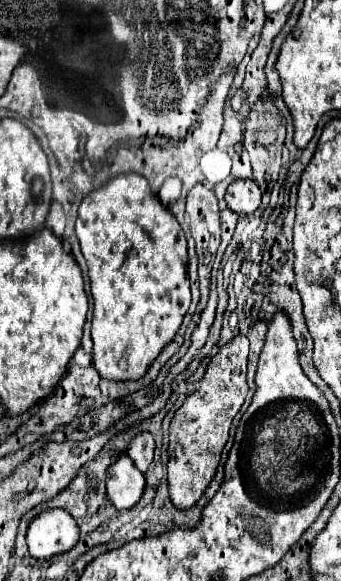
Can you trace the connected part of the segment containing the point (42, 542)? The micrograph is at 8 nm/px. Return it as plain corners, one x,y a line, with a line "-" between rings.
45,510
29,522
25,540
33,558
49,560
77,544
79,526
67,510

